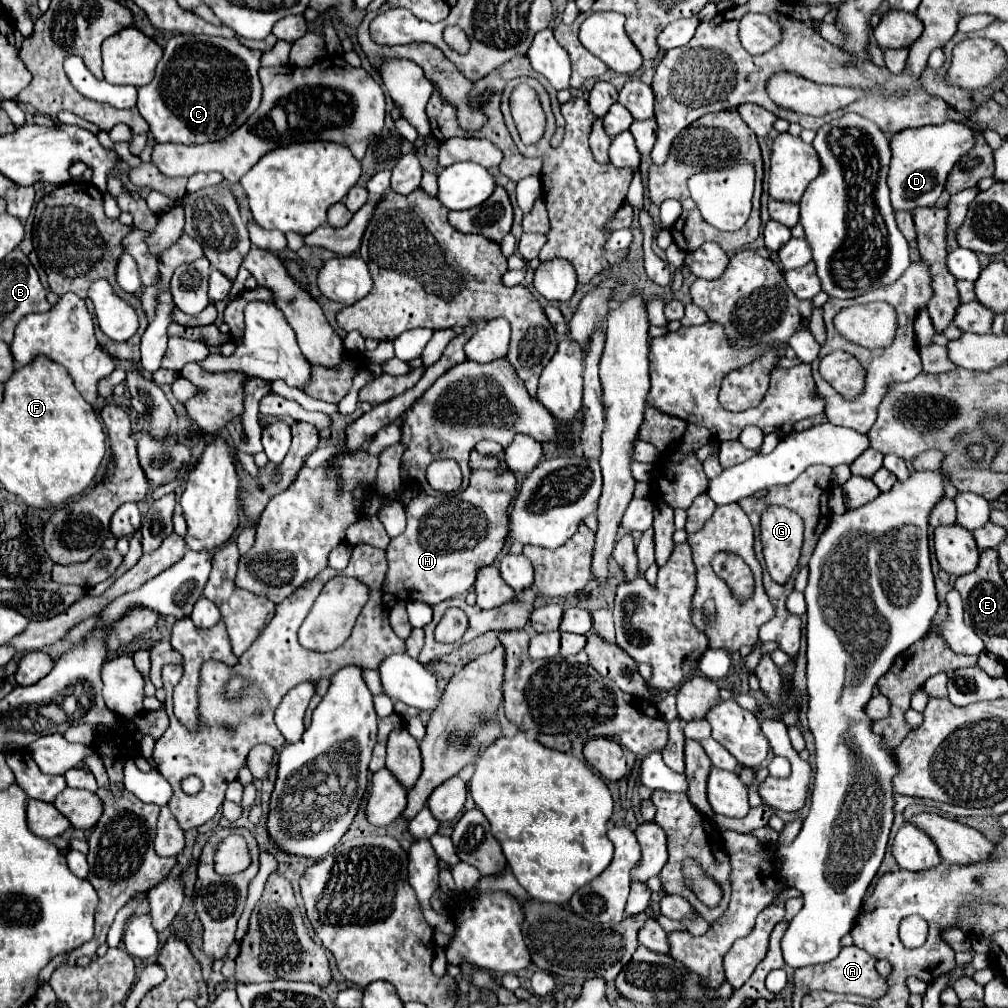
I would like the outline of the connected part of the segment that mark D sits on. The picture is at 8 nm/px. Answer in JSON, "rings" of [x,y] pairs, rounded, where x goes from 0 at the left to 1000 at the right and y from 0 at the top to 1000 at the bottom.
{"rings":[[[938,120],[934,124],[920,124],[912,128],[900,128],[884,134],[884,168],[880,184],[884,188],[884,201],[888,209],[906,209],[908,205],[924,205],[938,188],[939,176],[953,154],[961,152],[967,144],[967,130],[955,122]]]}

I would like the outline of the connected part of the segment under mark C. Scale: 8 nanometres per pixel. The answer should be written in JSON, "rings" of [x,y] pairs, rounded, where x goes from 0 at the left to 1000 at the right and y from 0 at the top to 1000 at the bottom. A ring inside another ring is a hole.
{"rings":[[[174,35],[164,45],[162,57],[156,64],[154,78],[138,88],[136,108],[146,120],[148,130],[156,142],[182,142],[197,144],[205,140],[217,140],[237,128],[257,106],[259,82],[257,82],[257,59],[259,51],[241,47],[235,39],[207,37],[207,35]]]}

